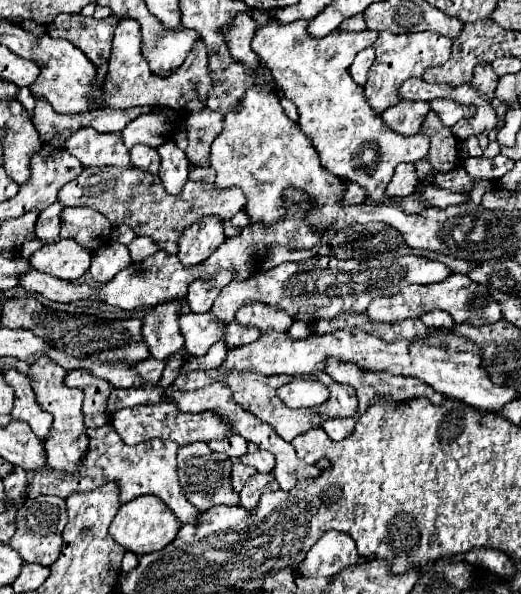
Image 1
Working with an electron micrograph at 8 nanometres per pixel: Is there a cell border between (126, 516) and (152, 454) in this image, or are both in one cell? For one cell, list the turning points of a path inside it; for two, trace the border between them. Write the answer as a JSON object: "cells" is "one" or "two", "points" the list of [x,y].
{"cells":"two","points":[[122,504],[128,503],[141,495],[158,497],[173,511],[181,524]]}

